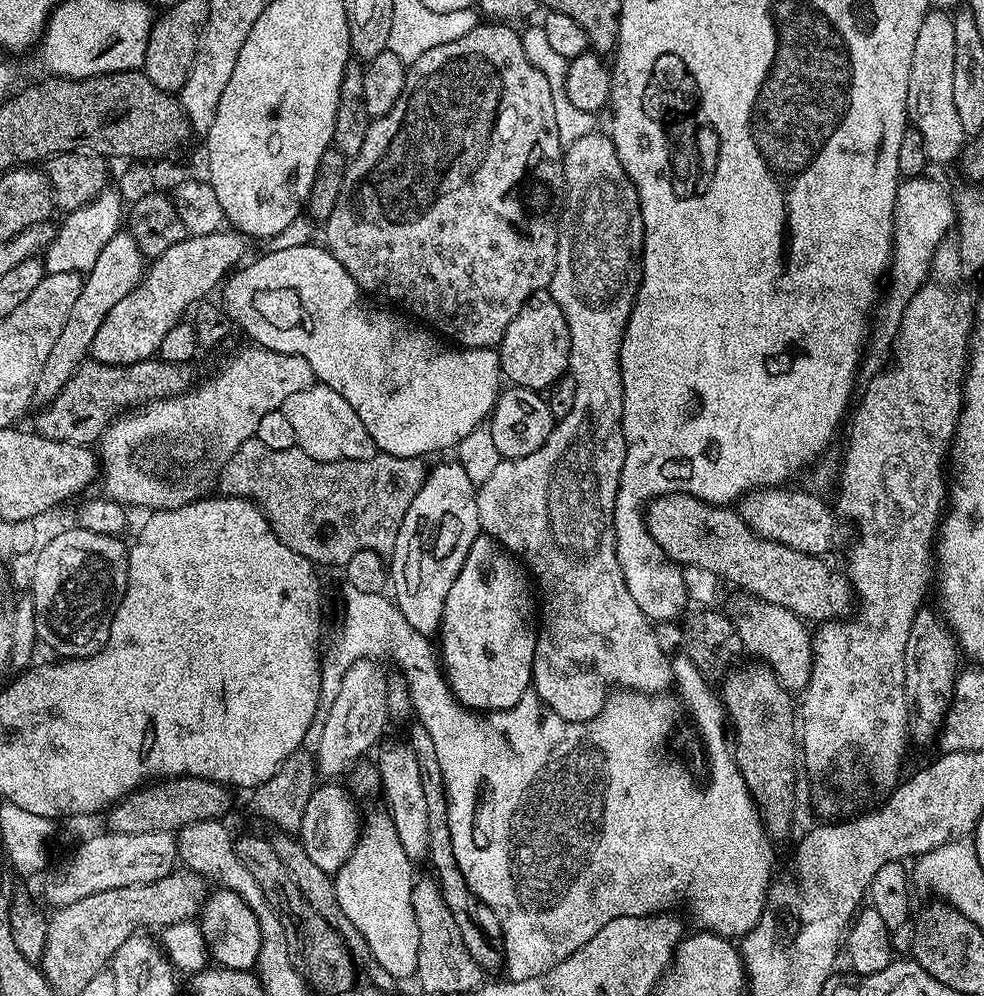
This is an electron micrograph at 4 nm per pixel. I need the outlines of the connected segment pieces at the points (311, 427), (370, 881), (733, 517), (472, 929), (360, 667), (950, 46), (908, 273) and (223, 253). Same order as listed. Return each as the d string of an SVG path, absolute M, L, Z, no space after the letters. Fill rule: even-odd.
M317 382L306 390L298 390L298 394L290 394L290 398L286 398L282 410L294 430L296 447L310 454L310 458L338 462L373 460L378 455L374 438L370 438L370 430L362 426L362 418L354 414L354 406L350 406L338 390L330 390L330 386Z
M381 810L363 817L360 841L334 876L342 914L358 926L358 934L366 938L366 946L370 946L374 958L378 958L378 966L397 978L415 977L418 966L418 922L414 922L412 905L412 868L414 861L406 856L394 822L387 811Z
M675 492L669 496L659 496L657 500L649 500L648 507L644 509L644 521L654 542L658 542L661 550L677 566L688 565L713 571L721 581L729 580L736 587L749 592L749 597L772 604L776 608L790 610L805 622L842 620L853 615L854 593L847 575L840 573L839 576L830 565L823 564L825 561L821 557L799 552L778 542L760 539L750 530L750 526L746 526L739 511L731 507L707 504L704 500Z
M419 722L407 725L406 741L414 750L415 761L418 762L419 780L422 781L423 794L427 803L429 819L429 853L432 860L431 871L440 885L442 898L446 898L446 906L450 906L450 914L454 914L454 922L458 922L458 934L462 934L462 942L466 942L466 950L470 950L470 958L485 973L501 971L504 962L504 935L500 929L498 918L490 906L486 906L470 890L466 878L462 878L462 870L458 870L458 862L454 858L454 842L450 842L450 822L448 821L448 795L444 789L442 766L438 766L438 754L434 750L434 738L426 726Z
M359 660L346 670L338 686L334 702L326 710L326 726L318 729L320 741L314 747L316 770L321 777L340 776L351 773L357 764L365 759L368 751L380 743L385 735L384 727L389 727L388 697L389 677L384 677L381 665L374 660Z
M929 10L922 18L910 66L908 118L922 138L927 159L934 165L959 161L966 137L954 107L954 22L944 10Z
M927 175L901 179L896 191L894 234L892 235L892 263L886 280L886 295L879 301L874 312L874 344L887 349L895 341L896 332L902 322L902 314L926 278L934 250L953 231L956 210L953 197L936 180L927 180ZM888 292L888 297L887 296ZM885 299L885 300L884 300Z
M221 230L201 236L187 235L178 246L170 246L166 254L155 257L147 265L138 287L100 321L98 334L90 337L91 359L99 364L133 364L153 359L159 353L162 338L166 338L170 326L181 323L189 309L211 297L208 295L216 287L216 291L221 287L225 277L245 259L248 244L249 237L243 232Z

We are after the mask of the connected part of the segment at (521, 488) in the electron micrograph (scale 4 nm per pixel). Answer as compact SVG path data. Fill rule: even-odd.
M601 131L583 135L577 142L567 145L564 154L564 194L562 205L557 215L558 246L555 248L555 272L552 275L548 291L555 302L560 305L566 318L566 326L570 334L570 350L568 351L567 375L574 378L574 406L566 418L556 420L556 429L544 436L544 444L534 454L526 454L517 460L501 459L498 466L494 466L494 474L483 477L476 489L478 502L478 518L480 531L483 535L494 537L502 547L508 549L513 556L519 558L526 565L527 571L534 577L538 585L542 603L538 608L538 639L534 650L532 663L531 691L554 714L566 718L570 722L586 722L594 718L602 710L608 700L608 693L613 690L631 690L633 692L647 692L649 694L667 693L667 688L673 687L672 660L664 653L658 637L652 633L653 625L647 616L638 610L638 602L630 598L630 590L626 590L626 578L622 578L622 570L618 566L616 553L616 539L612 529L614 518L614 502L618 498L618 482L622 474L622 466L626 458L626 446L622 434L622 374L620 373L620 351L622 338L626 330L626 322L630 318L630 301L635 299L643 276L643 248L644 248L644 223L642 222L641 204L638 202L637 188L633 180L625 173L621 159L618 158L617 148L613 144L611 135L602 134ZM593 312L603 312L602 320L594 317Z

